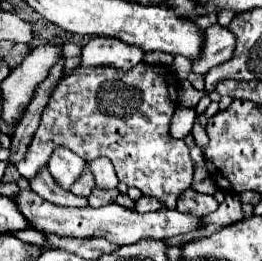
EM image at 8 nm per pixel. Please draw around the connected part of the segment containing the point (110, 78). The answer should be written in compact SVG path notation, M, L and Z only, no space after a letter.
M139 63L131 71L95 67L71 71L55 87L41 115L41 125L31 141L25 161L17 163L19 175L31 179L47 165L55 147L67 147L85 161L107 157L121 183L137 187L143 195L175 207L179 195L193 183L193 159L189 147L169 135L169 123L177 107L177 85L169 69Z

